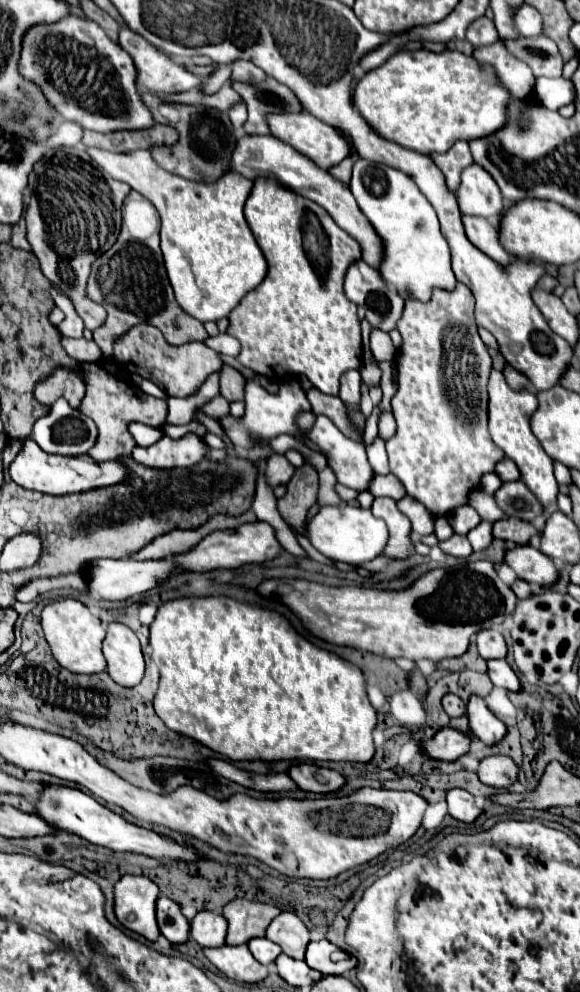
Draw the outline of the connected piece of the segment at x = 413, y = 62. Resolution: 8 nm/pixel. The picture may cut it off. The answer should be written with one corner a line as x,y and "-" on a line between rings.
401,50
397,58
391,58
385,66
369,70
357,82
353,106
381,138
431,156
445,154
457,140
473,140
499,130
507,122
509,92
499,84
489,66
481,66
473,56
465,56
463,52
445,50
435,54
429,50

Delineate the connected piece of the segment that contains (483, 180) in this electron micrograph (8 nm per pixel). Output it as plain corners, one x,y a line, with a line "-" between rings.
477,162
463,170
461,184
457,188
457,200
461,214
497,220
503,212
503,196
497,182

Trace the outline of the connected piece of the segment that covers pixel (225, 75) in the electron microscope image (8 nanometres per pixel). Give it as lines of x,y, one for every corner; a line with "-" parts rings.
219,66
219,68
212,74
204,86
205,95
213,95
221,86
230,79
232,68
229,66

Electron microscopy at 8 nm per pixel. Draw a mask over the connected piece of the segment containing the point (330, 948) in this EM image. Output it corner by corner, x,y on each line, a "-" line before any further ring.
319,940
319,942
311,942
307,946
305,962
313,970
319,970
321,974
345,974
351,968
355,968
357,958
343,952
329,940

